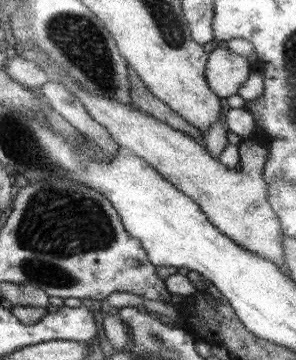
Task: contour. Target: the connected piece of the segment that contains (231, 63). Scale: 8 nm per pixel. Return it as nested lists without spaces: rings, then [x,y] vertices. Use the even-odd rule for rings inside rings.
[[[213,44],[208,48],[204,76],[209,89],[221,99],[231,97],[247,79],[250,65],[242,56]]]

